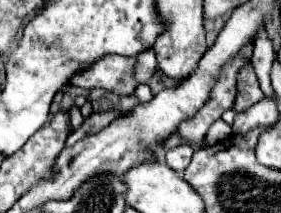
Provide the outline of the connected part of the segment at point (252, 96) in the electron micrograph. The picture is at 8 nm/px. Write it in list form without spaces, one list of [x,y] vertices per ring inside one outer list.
[[[246,61],[240,69],[238,69],[238,75],[236,75],[236,81],[238,81],[238,95],[236,95],[236,101],[234,101],[234,111],[244,111],[248,109],[250,105],[258,103],[264,93],[260,91],[260,85],[258,85],[258,77],[254,73],[254,67],[252,67],[252,61]]]

